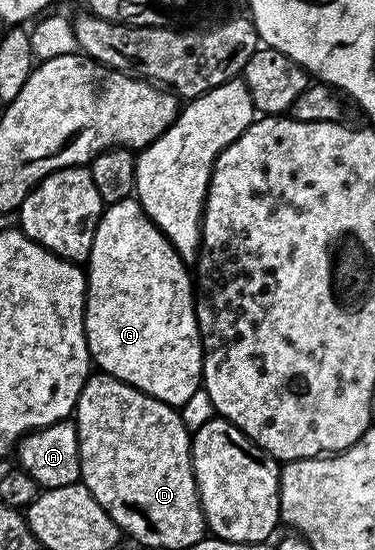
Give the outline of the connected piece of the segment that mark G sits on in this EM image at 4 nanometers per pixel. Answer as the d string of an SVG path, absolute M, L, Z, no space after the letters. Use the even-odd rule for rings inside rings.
M135 196L122 199L122 203L114 203L105 208L100 217L98 227L94 231L94 243L86 262L86 276L88 278L88 296L84 299L84 334L88 340L88 356L94 362L95 368L102 373L109 373L128 385L133 385L138 391L158 399L162 403L173 407L181 407L186 404L195 392L202 389L204 375L204 343L200 340L200 324L196 318L196 297L194 296L194 277L189 266L174 251L170 239L166 239L156 224L148 218L146 211L136 200Z

